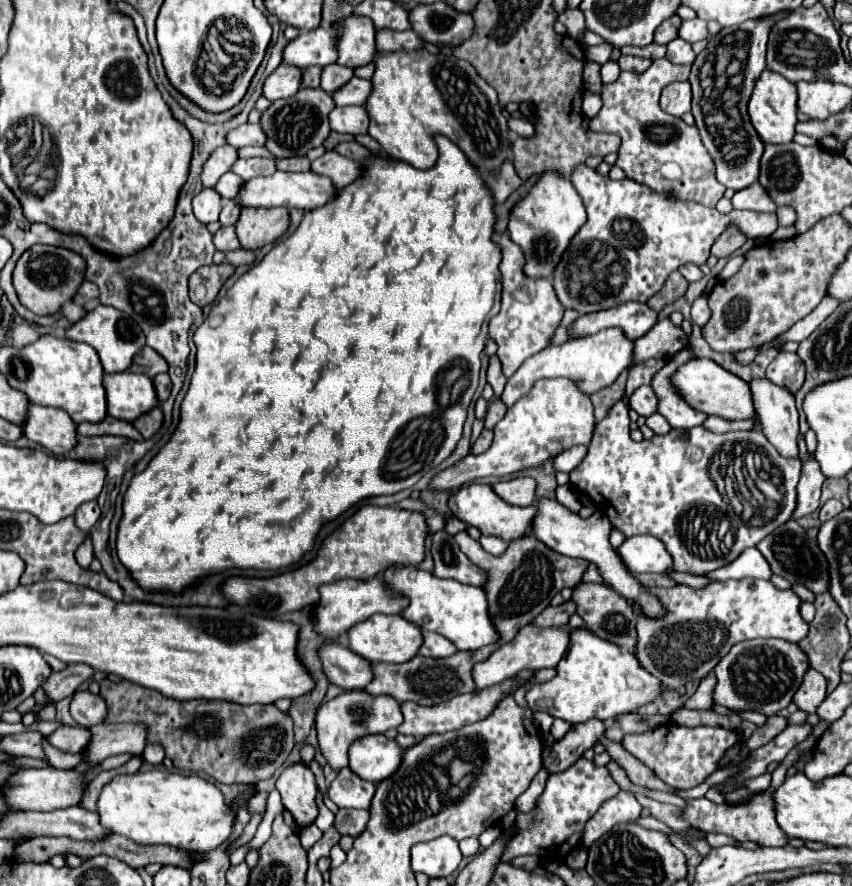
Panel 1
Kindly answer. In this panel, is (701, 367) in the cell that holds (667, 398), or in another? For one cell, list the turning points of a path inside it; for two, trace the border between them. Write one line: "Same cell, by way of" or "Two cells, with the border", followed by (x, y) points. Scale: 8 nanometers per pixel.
Two cells, with the border (695, 357), (688, 360), (688, 362), (684, 362), (670, 376), (669, 381), (677, 390), (677, 393), (691, 406), (691, 409), (708, 414), (709, 417)

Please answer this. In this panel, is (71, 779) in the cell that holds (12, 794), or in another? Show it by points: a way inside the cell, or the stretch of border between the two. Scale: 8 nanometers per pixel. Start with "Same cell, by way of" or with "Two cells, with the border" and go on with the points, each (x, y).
Same cell, by way of (52, 779)

